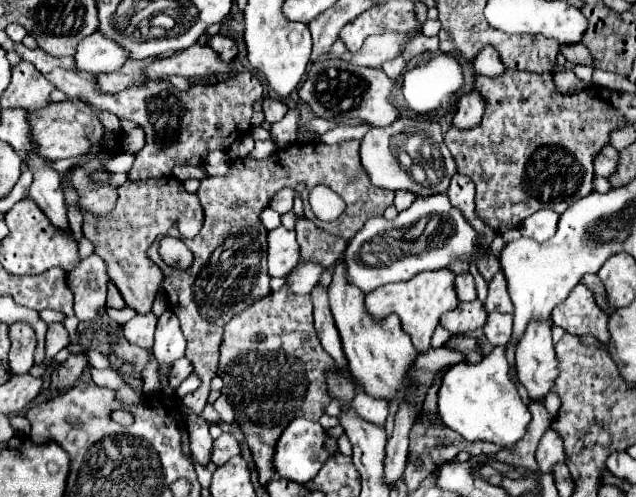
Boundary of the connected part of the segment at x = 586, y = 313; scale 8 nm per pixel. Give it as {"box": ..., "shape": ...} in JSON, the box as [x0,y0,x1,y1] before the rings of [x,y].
{"box":[552,283,610,345],"shape":[[[578,283],[568,299],[560,303],[552,311],[552,321],[554,325],[562,327],[566,333],[572,335],[594,335],[600,339],[604,345],[610,343],[610,333],[608,333],[608,315],[598,307],[594,301],[594,295],[586,285]]]}

